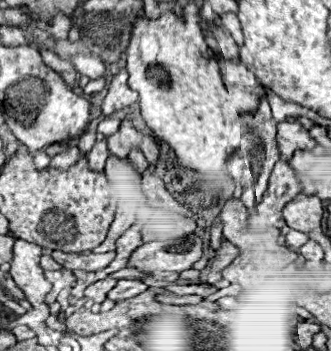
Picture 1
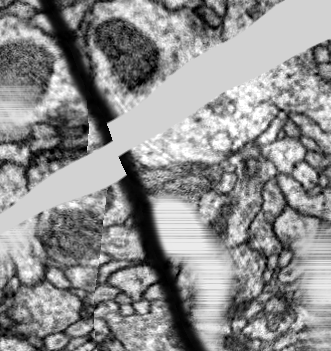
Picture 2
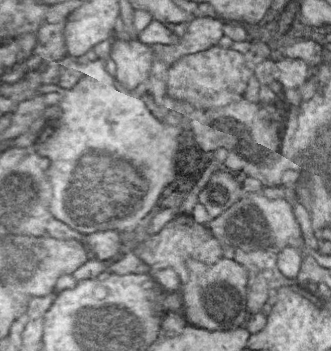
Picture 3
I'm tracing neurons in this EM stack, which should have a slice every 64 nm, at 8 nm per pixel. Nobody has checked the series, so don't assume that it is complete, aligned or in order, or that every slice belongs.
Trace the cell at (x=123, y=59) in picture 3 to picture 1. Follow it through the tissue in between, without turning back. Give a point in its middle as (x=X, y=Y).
(x=291, y=136)

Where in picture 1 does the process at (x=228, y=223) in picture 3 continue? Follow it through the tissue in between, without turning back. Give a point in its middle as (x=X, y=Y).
(x=175, y=255)

